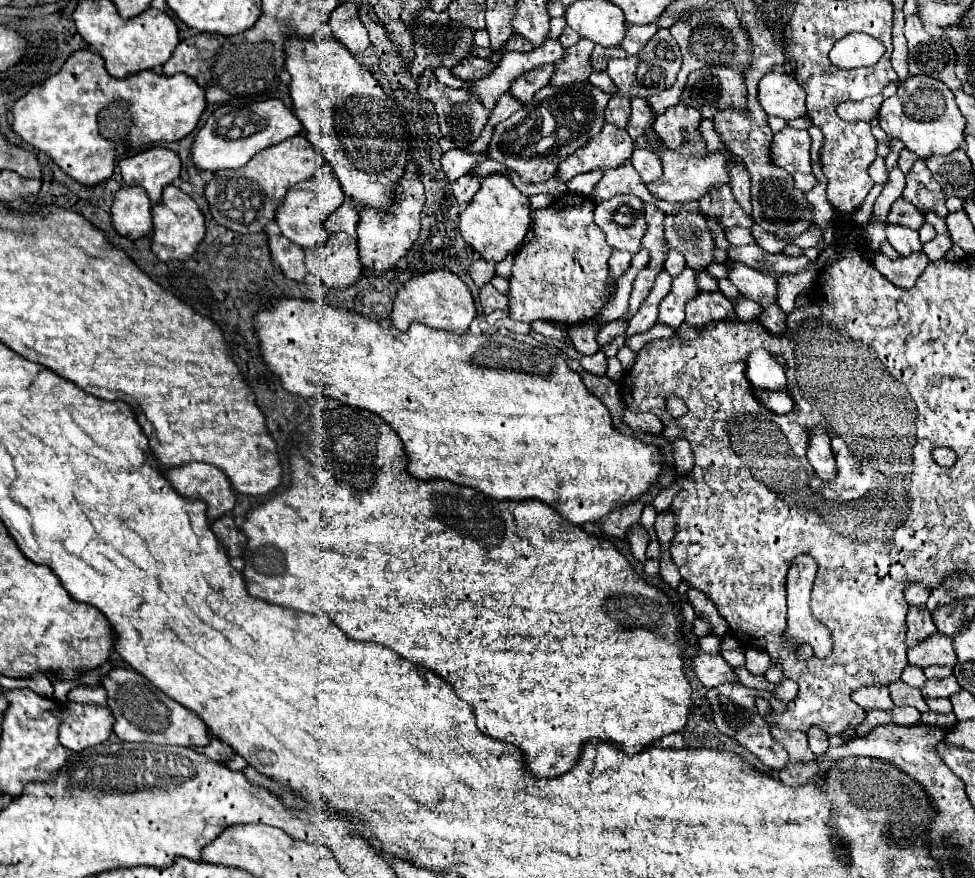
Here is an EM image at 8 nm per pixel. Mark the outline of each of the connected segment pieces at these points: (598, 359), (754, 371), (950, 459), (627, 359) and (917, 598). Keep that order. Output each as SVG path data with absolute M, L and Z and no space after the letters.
M599 350L599 352L593 354L593 356L583 356L583 358L581 358L581 366L583 366L583 370L593 372L593 374L605 374L605 372L607 372L605 354Z
M753 350L747 360L747 380L753 388L767 390L787 390L785 372L781 372L781 364L765 350Z
M935 448L935 450L931 452L931 456L933 456L933 460L935 460L939 466L945 466L945 468L949 468L949 466L955 464L955 452L953 452L951 448Z
M625 345L618 351L616 357L621 362L623 369L627 371L635 363L636 353L634 353Z
M907 582L905 586L905 600L911 604L911 606L925 606L927 598L929 598L929 588L925 588L925 584L921 582Z

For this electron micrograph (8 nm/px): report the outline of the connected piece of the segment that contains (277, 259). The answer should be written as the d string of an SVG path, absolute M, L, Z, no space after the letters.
M271 234L269 236L269 248L271 248L271 256L273 262L281 268L281 272L289 278L289 280L305 280L307 268L305 268L305 250L297 244L293 244L291 240L287 240L281 234Z

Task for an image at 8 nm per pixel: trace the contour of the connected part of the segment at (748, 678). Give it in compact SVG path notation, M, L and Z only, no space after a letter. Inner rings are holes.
M743 666L741 668L733 668L735 670L735 676L737 676L737 680L743 684L743 686L749 686L749 688L761 688L761 690L773 690L775 686L773 684L769 684L767 680L765 680L765 676L761 676L761 678L755 678L755 676L751 676Z

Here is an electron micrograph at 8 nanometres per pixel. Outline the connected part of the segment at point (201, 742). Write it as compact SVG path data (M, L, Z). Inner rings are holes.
M113 668L111 672L107 672L107 676L101 678L101 686L107 690L107 706L115 716L113 732L123 742L177 744L177 746L205 746L209 742L205 722L201 722L195 714L191 714L191 710L167 698L143 674L129 672L125 668Z

